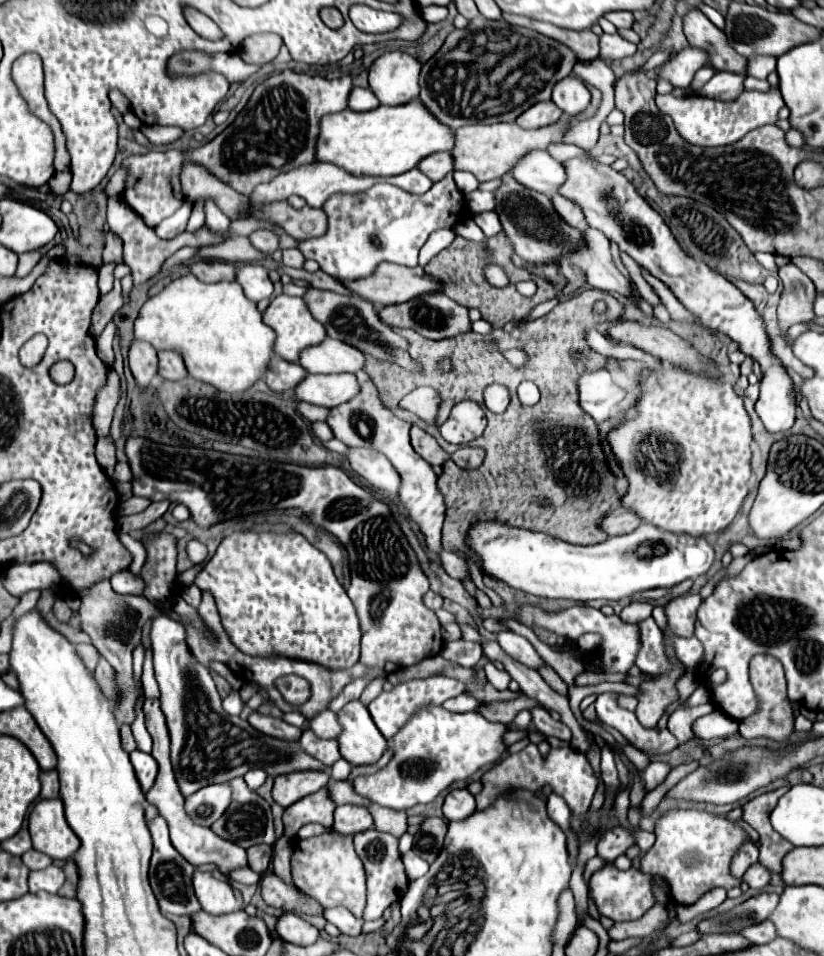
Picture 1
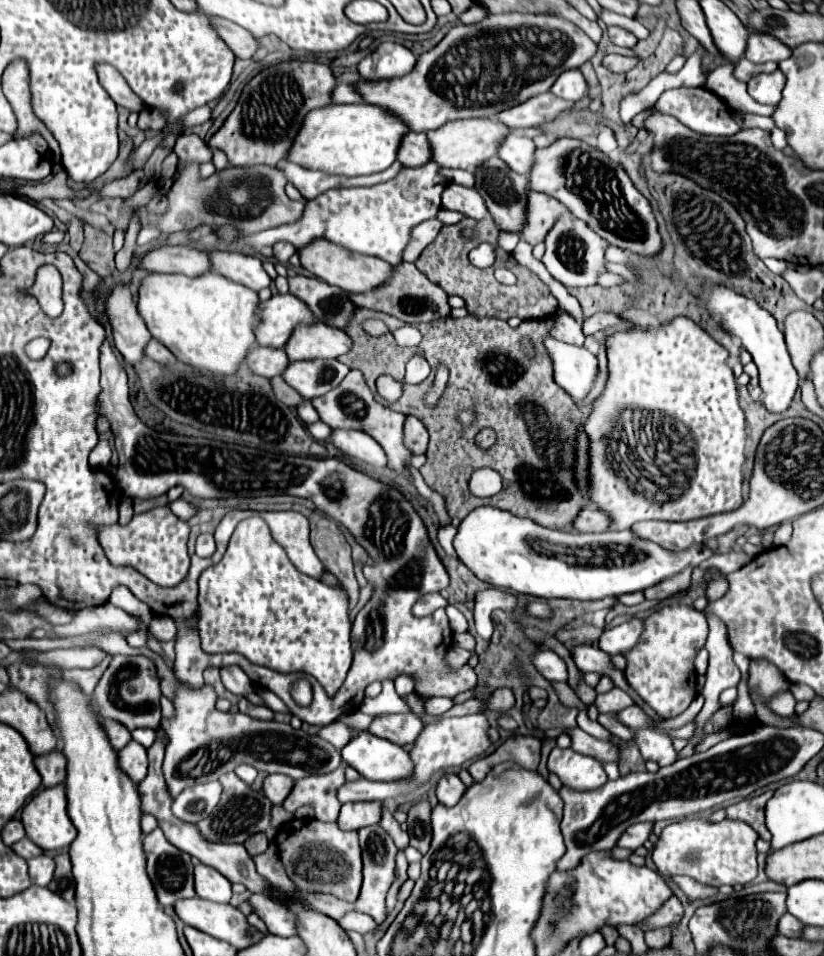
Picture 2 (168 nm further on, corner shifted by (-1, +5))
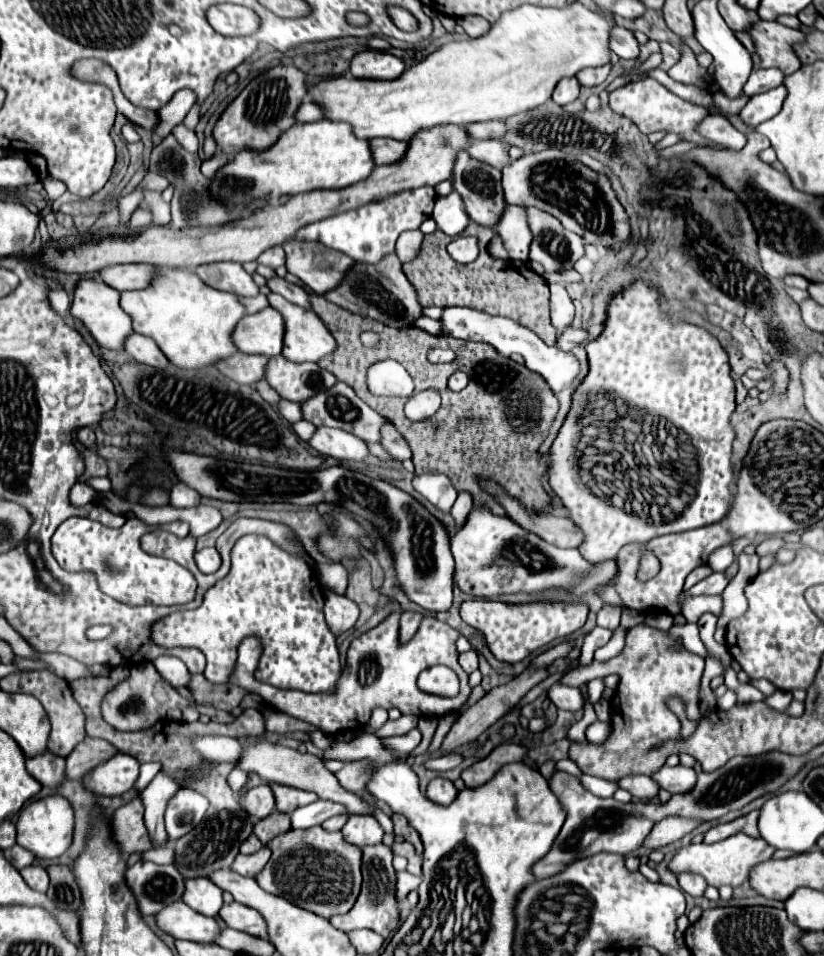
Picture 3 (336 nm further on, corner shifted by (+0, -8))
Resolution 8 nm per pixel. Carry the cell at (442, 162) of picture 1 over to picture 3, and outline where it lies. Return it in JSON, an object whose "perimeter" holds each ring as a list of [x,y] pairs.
{"perimeter":[[[384,137],[384,139],[370,139],[370,147],[372,147],[372,155],[374,155],[376,165],[390,165],[390,163],[396,163],[398,159],[404,157],[408,143]]]}

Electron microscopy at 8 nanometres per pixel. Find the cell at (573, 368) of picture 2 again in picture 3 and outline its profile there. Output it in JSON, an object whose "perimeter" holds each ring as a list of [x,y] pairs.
{"perimeter":[[[446,307],[442,311],[440,323],[442,323],[440,335],[452,335],[456,339],[466,339],[466,341],[486,341],[504,357],[508,357],[512,353],[522,355],[526,361],[526,367],[530,371],[542,375],[554,393],[562,391],[578,375],[578,361],[572,353],[564,353],[558,347],[548,347],[546,343],[542,343],[542,339],[536,333],[532,333],[530,329],[522,327],[520,323],[516,323],[512,319],[488,315],[484,311],[470,309],[470,307]]]}

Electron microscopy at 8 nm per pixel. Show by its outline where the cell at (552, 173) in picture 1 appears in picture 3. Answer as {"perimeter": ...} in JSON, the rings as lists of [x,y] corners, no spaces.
{"perimeter":[[[498,139],[474,141],[468,147],[468,155],[474,157],[474,159],[478,159],[478,161],[482,161],[482,163],[488,163],[488,165],[492,165],[496,169],[504,169],[510,163],[508,149]]]}

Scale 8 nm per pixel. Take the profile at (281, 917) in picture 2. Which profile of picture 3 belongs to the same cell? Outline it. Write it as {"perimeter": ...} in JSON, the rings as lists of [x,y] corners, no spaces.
{"perimeter":[[[232,901],[232,903],[224,903],[224,907],[218,915],[224,919],[224,923],[228,927],[232,927],[236,931],[244,931],[248,935],[268,939],[266,923],[264,923],[262,915],[250,907],[244,907],[244,905]]]}

